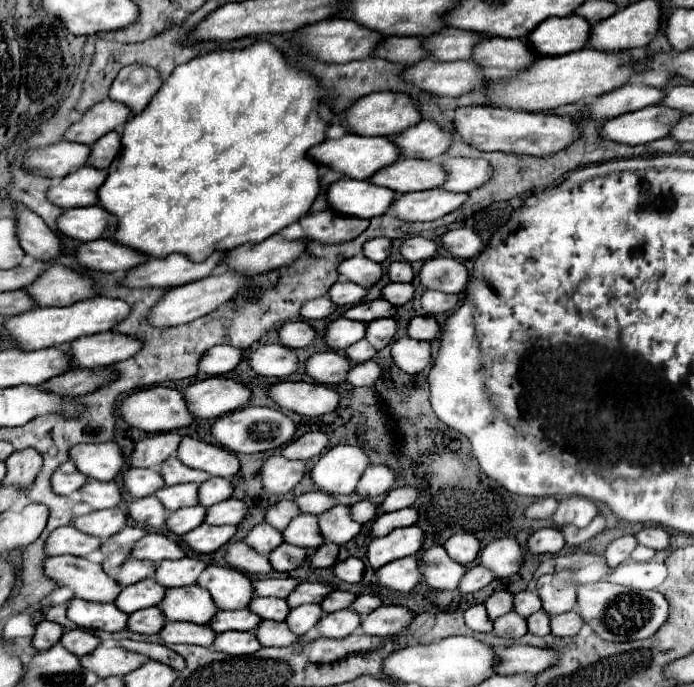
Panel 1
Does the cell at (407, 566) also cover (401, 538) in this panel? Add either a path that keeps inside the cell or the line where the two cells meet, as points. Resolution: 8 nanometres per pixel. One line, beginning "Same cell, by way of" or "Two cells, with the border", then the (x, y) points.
Two cells, with the border (376, 570), (396, 559), (402, 559), (402, 557), (418, 556)

